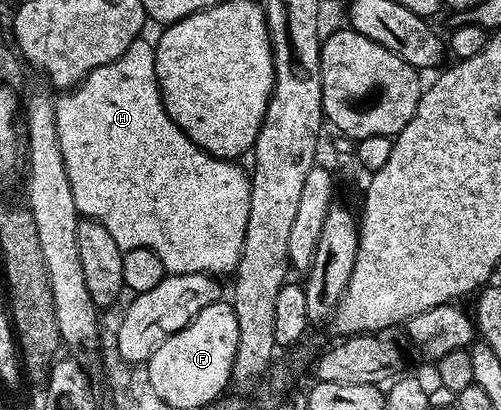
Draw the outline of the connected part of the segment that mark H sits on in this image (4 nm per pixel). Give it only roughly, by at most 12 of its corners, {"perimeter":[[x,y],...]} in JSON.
{"perimeter":[[133,41],[54,101],[72,199],[167,274],[233,274],[250,179]]}

